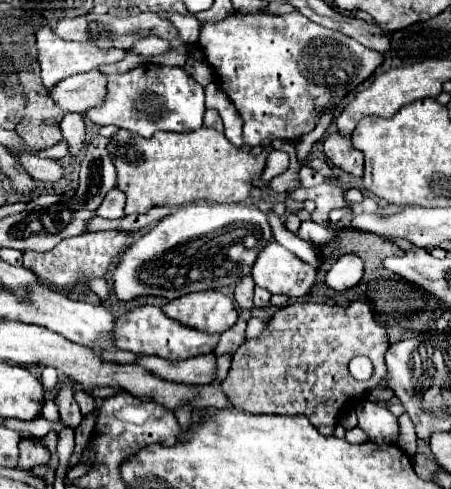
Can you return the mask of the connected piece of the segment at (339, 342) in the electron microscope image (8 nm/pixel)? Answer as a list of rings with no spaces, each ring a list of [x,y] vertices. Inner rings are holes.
[[[295,302],[291,306],[279,308],[275,316],[267,322],[261,336],[253,340],[245,340],[239,350],[233,354],[233,364],[227,378],[221,382],[221,390],[233,402],[237,410],[245,410],[249,414],[303,414],[309,422],[325,436],[331,436],[335,424],[341,414],[355,398],[363,398],[363,394],[381,382],[385,376],[385,350],[389,348],[387,330],[379,326],[373,318],[373,312],[363,302],[353,302],[343,308],[337,304],[317,304],[317,302]],[[355,356],[367,356],[375,370],[367,382],[357,382],[349,374],[349,360]]]

